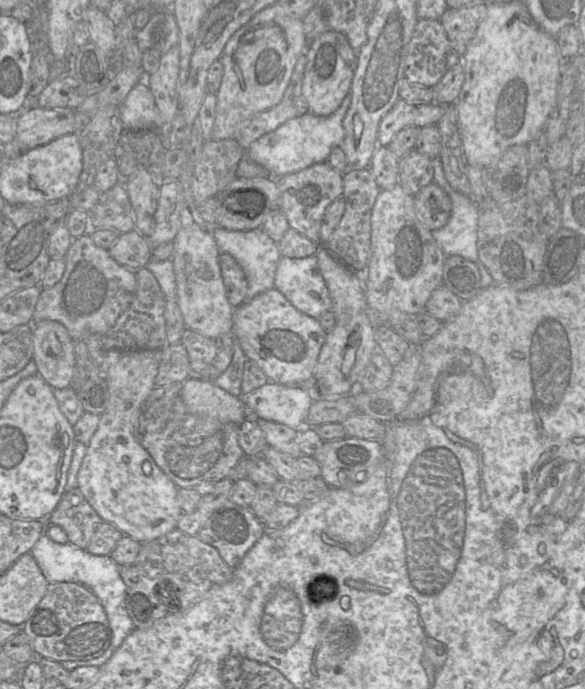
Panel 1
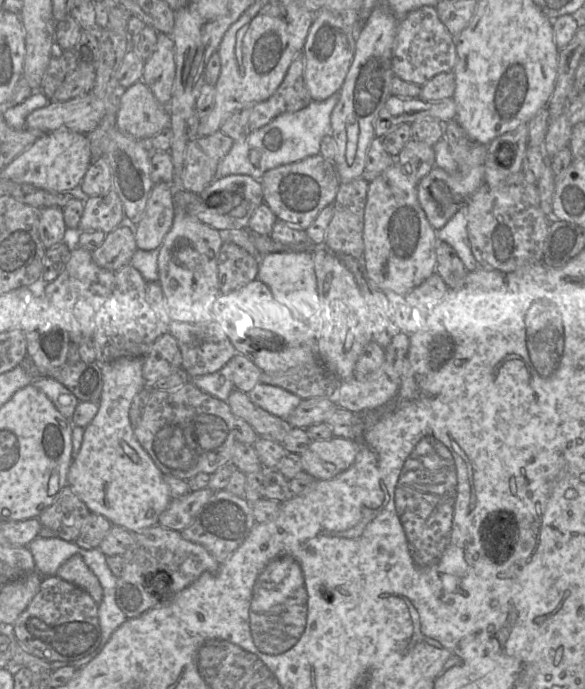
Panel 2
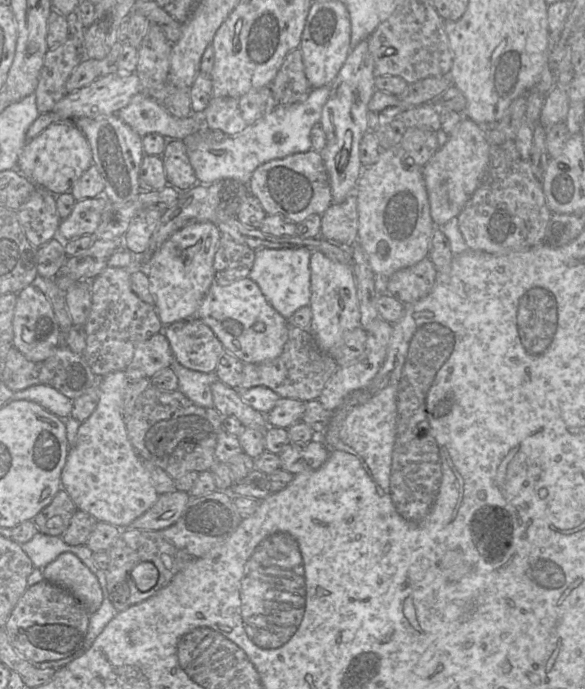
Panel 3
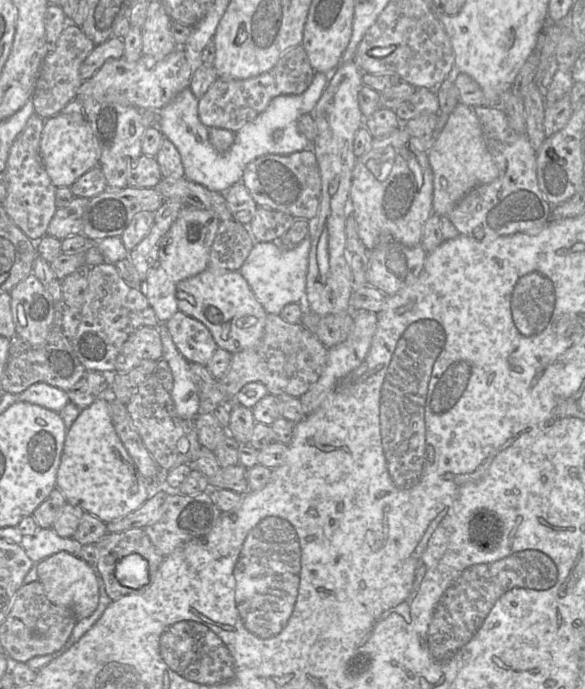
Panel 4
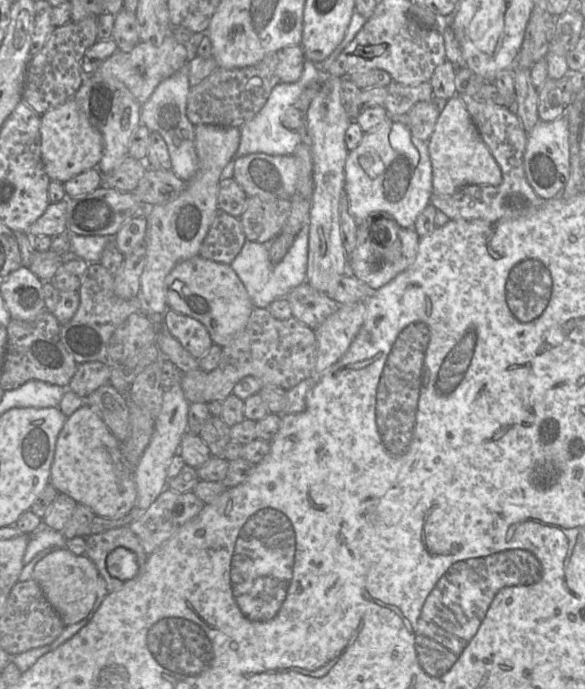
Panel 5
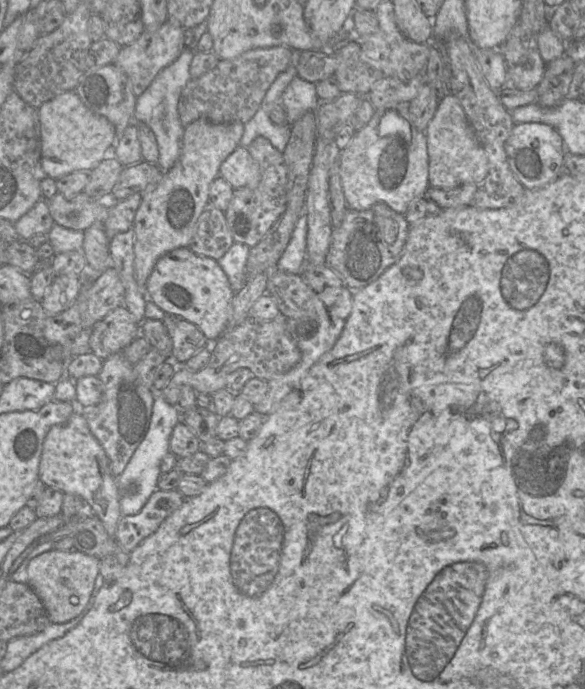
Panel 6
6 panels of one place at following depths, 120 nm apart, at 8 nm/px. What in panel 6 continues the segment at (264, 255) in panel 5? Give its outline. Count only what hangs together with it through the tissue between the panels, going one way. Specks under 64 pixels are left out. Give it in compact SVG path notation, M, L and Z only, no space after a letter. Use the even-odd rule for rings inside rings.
M303 212L292 232L290 241L277 264L283 272L300 275L307 261L307 216ZM234 243L223 257L217 260L226 274L234 293L242 290L248 282L246 262L250 247L242 243Z

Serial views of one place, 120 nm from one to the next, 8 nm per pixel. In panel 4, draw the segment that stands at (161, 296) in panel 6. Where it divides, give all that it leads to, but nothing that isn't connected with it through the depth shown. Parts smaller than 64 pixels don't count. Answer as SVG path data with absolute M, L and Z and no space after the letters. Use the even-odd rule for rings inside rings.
M208 267L177 283L176 300L179 311L203 323L217 346L231 354L256 346L264 334L267 312L239 271Z

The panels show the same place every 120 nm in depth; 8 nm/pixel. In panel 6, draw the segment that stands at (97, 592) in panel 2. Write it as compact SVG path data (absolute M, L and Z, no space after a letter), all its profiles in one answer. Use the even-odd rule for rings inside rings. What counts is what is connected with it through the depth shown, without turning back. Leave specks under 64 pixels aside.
M49 550L33 558L27 567L28 584L44 605L52 623L65 623L77 617L88 604L99 574L99 559L82 552Z

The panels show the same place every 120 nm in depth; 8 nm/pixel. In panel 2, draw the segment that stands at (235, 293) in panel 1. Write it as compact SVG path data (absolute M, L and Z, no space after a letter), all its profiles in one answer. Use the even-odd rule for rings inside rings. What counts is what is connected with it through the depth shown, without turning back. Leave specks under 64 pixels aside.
M223 241L217 263L220 294L229 294L257 279L260 259L232 242Z

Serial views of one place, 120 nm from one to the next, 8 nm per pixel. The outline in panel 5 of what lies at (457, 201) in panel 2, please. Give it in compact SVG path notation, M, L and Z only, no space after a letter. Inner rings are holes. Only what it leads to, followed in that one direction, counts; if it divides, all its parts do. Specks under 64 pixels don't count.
M457 95L446 101L428 141L428 149L433 170L433 194L452 195L466 185L499 185L502 182L499 164Z

